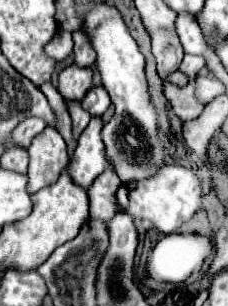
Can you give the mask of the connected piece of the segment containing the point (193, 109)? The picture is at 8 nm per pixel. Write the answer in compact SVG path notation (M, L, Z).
M191 80L185 88L179 88L175 84L165 84L165 96L181 120L193 120L205 108L205 104L199 102L195 96L195 86L197 86L195 80Z

